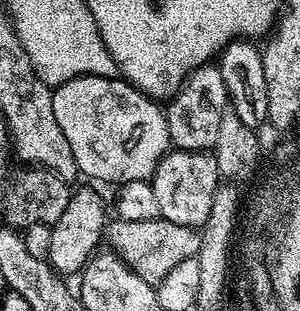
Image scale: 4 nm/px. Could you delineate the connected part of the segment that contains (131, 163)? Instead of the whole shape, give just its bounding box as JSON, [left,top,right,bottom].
[52,76,172,186]

